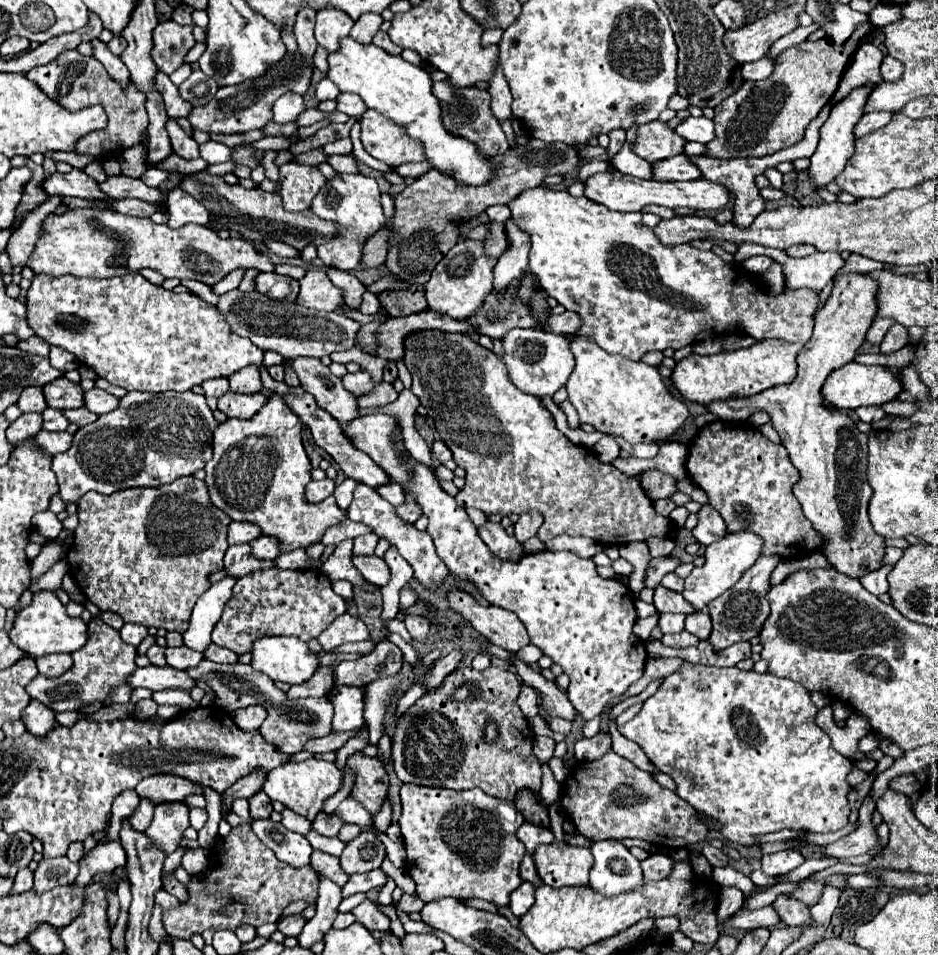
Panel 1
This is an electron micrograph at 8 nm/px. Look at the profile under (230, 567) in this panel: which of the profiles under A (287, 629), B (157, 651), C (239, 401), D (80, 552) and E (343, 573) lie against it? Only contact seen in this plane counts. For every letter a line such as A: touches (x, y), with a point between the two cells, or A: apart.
A: touches (255, 570)
B: apart
C: apart
D: touches (223, 557)
E: apart

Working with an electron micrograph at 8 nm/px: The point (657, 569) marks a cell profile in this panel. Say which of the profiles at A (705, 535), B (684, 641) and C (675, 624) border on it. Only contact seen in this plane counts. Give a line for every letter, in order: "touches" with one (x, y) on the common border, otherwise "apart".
A: apart
B: apart
C: apart

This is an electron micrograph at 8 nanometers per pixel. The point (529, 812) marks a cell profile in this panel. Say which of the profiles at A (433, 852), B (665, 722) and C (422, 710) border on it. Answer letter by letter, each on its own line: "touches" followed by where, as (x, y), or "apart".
A: touches (519, 811)
B: apart
C: touches (525, 789)

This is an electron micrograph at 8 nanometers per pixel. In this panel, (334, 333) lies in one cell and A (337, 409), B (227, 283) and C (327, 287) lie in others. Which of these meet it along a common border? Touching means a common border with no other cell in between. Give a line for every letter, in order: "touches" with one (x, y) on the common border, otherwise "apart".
A: touches (305, 355)
B: touches (228, 291)
C: touches (313, 308)

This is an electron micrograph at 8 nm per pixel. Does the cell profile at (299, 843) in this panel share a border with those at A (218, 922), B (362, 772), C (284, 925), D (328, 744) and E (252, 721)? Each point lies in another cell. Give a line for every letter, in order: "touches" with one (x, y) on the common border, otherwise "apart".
A: touches (273, 851)
B: apart
C: apart
D: apart
E: apart

